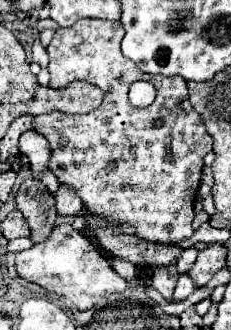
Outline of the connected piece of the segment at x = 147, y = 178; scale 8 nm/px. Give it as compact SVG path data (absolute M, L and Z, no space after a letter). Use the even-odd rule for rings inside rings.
M82 19L68 29L56 29L48 45L48 71L50 87L66 87L70 81L88 81L102 89L104 99L98 109L88 115L66 115L66 113L46 113L32 119L32 129L44 135L50 143L50 161L48 169L58 177L62 185L68 185L80 199L82 207L96 217L104 217L114 225L130 225L134 235L158 243L158 245L178 245L184 239L190 239L194 233L194 201L198 183L202 177L204 155L212 151L212 137L206 133L206 127L198 129L200 115L192 109L188 101L186 81L182 77L161 77L142 73L130 59L120 53L120 39L124 29L120 21L102 21L102 19ZM134 81L148 81L156 87L156 101L152 107L138 109L128 101L128 87Z

